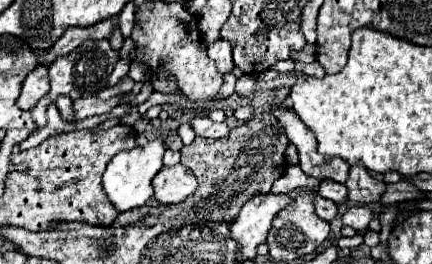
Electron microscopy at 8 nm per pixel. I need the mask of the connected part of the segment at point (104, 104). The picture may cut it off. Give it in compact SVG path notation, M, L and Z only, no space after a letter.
M90 97L90 99L78 99L74 101L74 113L78 119L86 119L86 117L92 117L92 115L102 115L102 113L110 113L116 105L122 105L126 103L126 97L112 97L108 101L100 101L96 97Z

